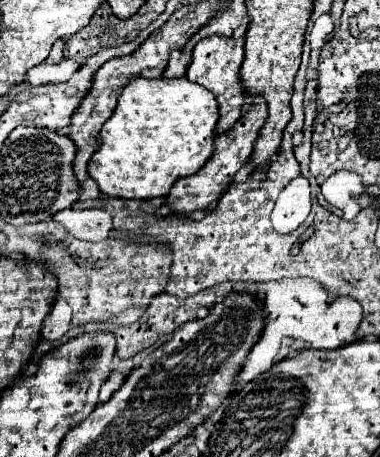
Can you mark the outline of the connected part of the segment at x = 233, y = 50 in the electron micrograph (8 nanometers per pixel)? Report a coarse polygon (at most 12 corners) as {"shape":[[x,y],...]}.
{"shape":[[210,36],[186,78],[216,96],[224,134],[242,116],[244,40]]}

